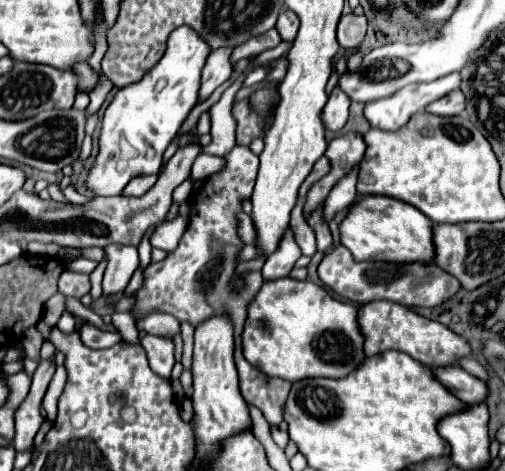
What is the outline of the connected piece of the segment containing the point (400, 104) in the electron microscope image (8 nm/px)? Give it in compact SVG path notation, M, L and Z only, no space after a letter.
M446 74L424 84L408 84L388 98L366 104L364 118L372 128L396 132L430 102L456 88L460 88L460 74Z

